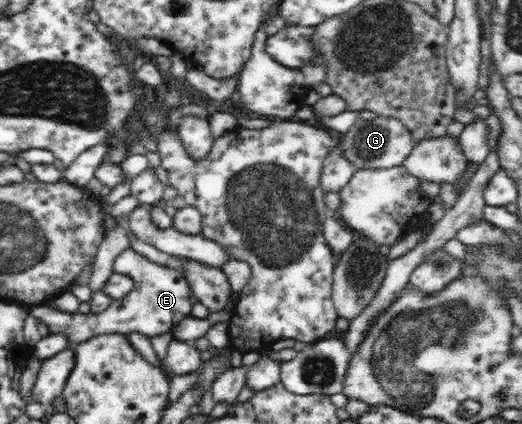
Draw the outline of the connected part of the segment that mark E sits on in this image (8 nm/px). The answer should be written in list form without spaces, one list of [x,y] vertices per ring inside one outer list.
[[[132,248],[115,259],[113,270],[132,278],[134,286],[124,298],[113,300],[103,312],[69,314],[48,303],[38,303],[28,306],[29,314],[46,323],[50,334],[66,335],[70,345],[104,333],[128,336],[135,332],[148,337],[171,333],[184,318],[191,317],[192,308],[198,299],[192,294],[192,287],[188,285],[186,277],[178,270],[150,262]]]

